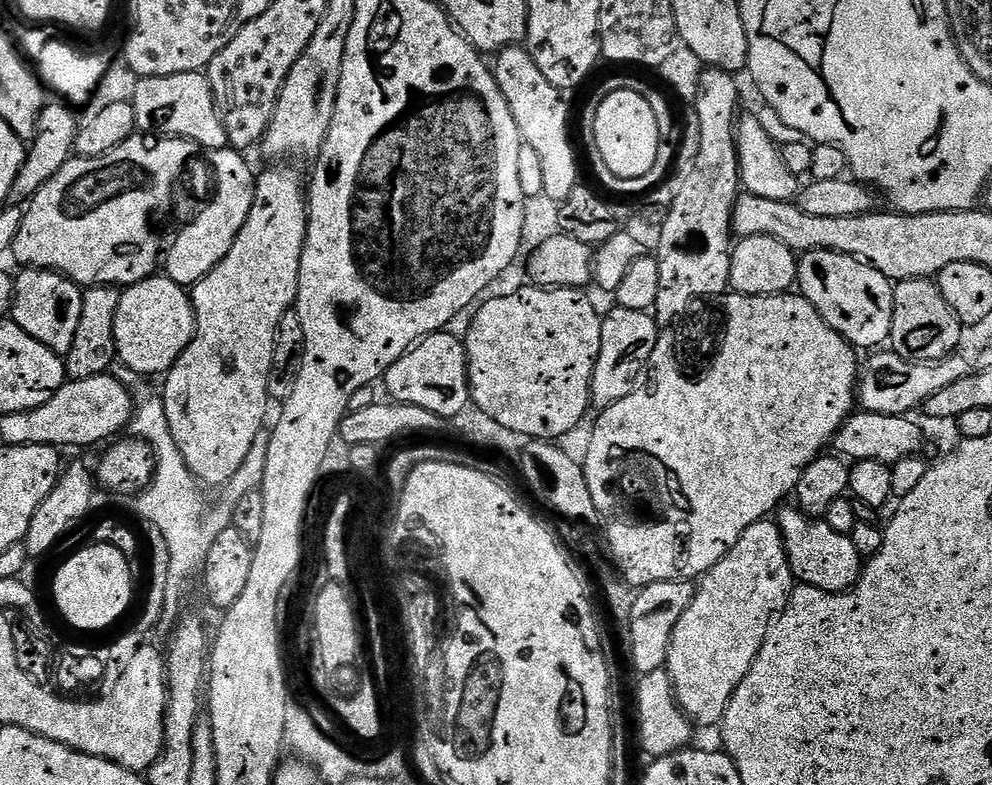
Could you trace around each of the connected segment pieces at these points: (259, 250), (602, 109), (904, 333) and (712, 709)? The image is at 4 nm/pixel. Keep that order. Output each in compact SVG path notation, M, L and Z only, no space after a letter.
M268 166L264 173L256 180L256 196L251 197L252 209L246 218L246 226L238 230L238 238L234 238L234 246L230 246L230 254L210 270L206 278L202 278L198 283L191 285L190 295L192 297L192 308L196 312L196 336L186 346L186 350L178 358L178 362L173 368L168 369L163 377L164 388L162 395L166 406L166 422L170 422L170 434L174 434L174 442L182 454L188 469L196 475L201 485L220 484L227 486L230 478L238 474L242 462L246 462L246 454L250 454L254 438L265 431L264 419L268 416L268 383L270 382L270 370L274 362L274 350L276 349L276 336L280 333L280 323L287 312L293 311L296 295L298 294L298 282L300 281L300 263L302 262L302 250L306 242L308 233L308 201L306 199L306 180L300 177L300 172L296 168L280 168L284 166Z
M620 88L617 92L608 92L605 100L596 108L596 117L592 120L592 136L596 139L596 148L600 151L600 160L608 167L608 172L616 176L617 181L633 180L642 178L642 174L650 174L650 169L654 167L654 162L660 157L662 145L660 145L660 128L662 122L654 118L654 109L650 107L650 102L642 98L629 88Z
M935 279L902 280L893 287L891 351L919 364L941 360L953 355L960 347L962 325L958 314L950 310L950 302L942 298L942 290Z
M768 518L748 527L726 558L704 573L696 588L695 598L690 606L686 606L686 614L682 614L682 618L678 618L678 626L674 626L666 665L680 709L688 715L693 725L716 726L723 721L726 706L730 706L730 698L734 690L738 690L738 682L750 674L750 666L754 658L758 658L758 650L762 650L762 642L766 642L766 634L773 620L792 596L793 587L794 577L784 549L784 535L780 533L779 523Z

